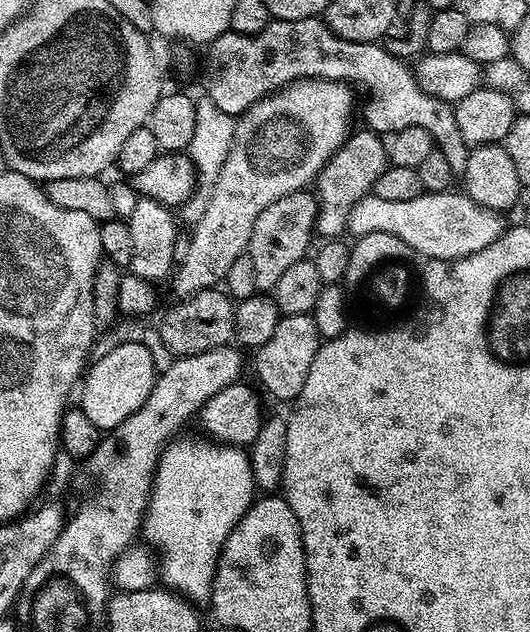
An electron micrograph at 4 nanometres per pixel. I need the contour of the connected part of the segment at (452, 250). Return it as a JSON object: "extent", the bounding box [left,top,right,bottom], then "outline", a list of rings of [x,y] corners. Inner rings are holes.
{"extent":[347,189,506,259],"outline":[[[449,189],[422,193],[418,197],[410,197],[410,201],[382,201],[382,197],[378,197],[375,193],[369,193],[356,202],[354,209],[350,209],[347,234],[359,237],[366,233],[391,233],[393,237],[402,237],[402,241],[406,241],[406,245],[410,245],[410,249],[417,256],[424,255],[423,257],[428,259],[470,257],[474,253],[486,249],[486,245],[490,245],[498,236],[504,234],[506,223],[500,220],[502,215],[499,210],[481,206],[465,193],[455,195],[454,192],[455,190]]]}

